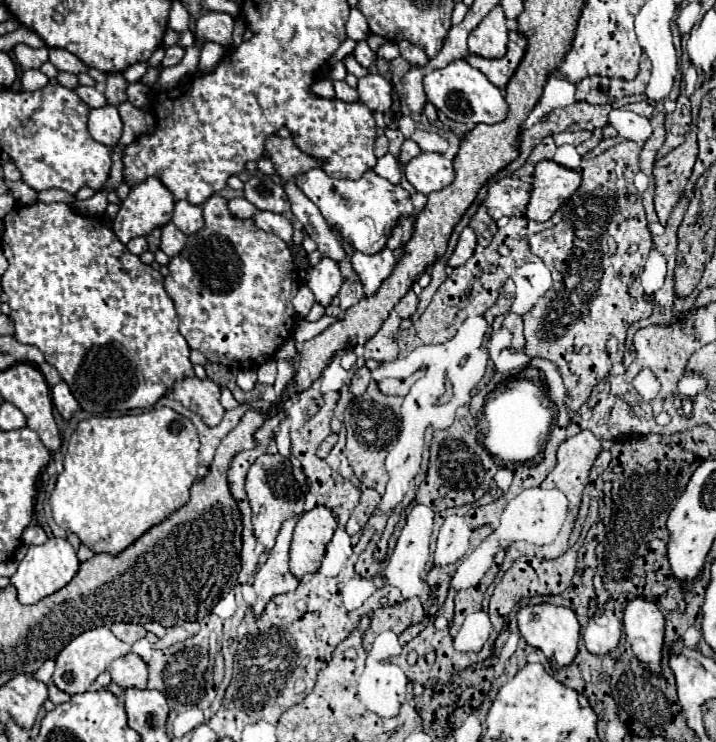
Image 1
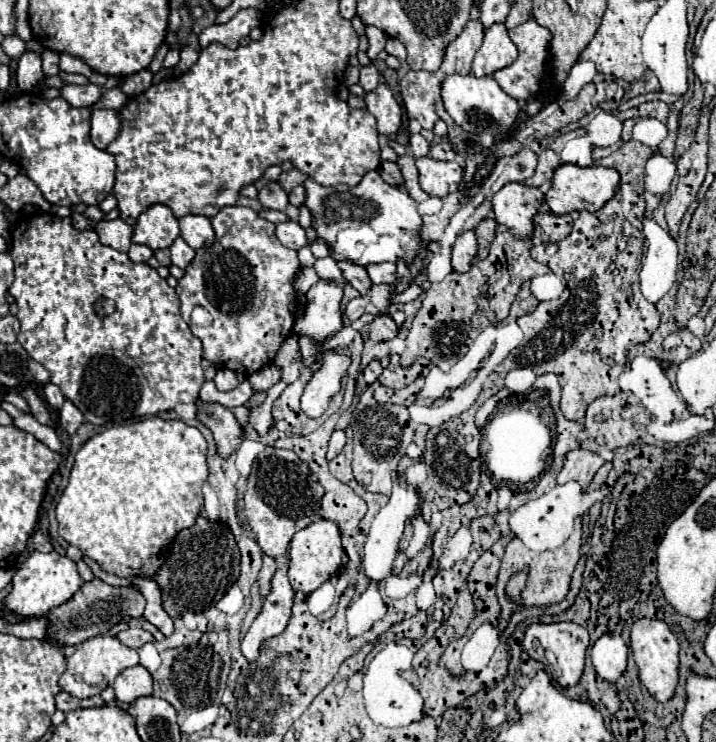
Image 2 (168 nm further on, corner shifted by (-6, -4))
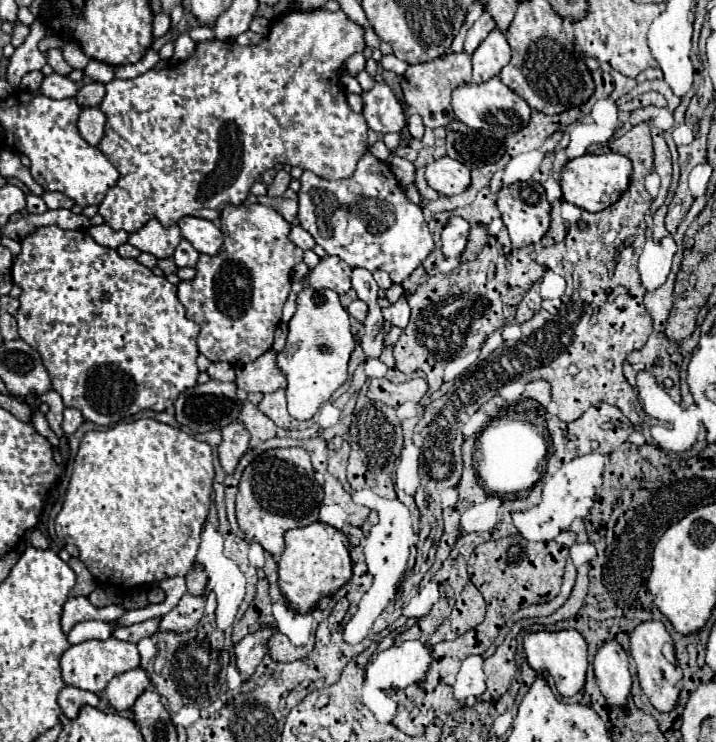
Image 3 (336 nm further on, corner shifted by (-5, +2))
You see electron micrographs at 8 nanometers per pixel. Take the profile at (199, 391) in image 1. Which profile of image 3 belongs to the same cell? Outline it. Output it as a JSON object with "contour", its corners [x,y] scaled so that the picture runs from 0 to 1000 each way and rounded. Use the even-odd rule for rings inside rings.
{"contour":[[[332,567],[310,575],[307,581],[310,581],[310,597],[304,602],[304,616],[307,616],[307,624],[310,624],[313,635],[324,637],[330,632],[335,616],[346,605],[349,586],[344,586],[344,578]]]}

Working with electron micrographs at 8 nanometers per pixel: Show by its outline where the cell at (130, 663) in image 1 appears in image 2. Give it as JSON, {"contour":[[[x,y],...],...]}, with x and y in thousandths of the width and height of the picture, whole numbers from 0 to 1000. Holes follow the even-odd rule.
{"contour":[[[189,896],[183,902],[175,902],[158,920],[158,929],[161,929],[161,939],[163,945],[172,945],[172,947],[186,947],[189,942],[194,939],[203,939],[203,937],[211,937],[211,923],[214,923],[214,915],[211,915],[211,907],[200,899],[200,896]]]}

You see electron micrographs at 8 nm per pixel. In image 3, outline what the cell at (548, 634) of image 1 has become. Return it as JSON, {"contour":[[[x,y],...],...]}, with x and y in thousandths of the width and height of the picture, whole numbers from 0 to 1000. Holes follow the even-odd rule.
{"contour":[[[804,848],[785,850],[746,850],[732,856],[732,880],[737,896],[749,904],[763,904],[777,920],[777,929],[785,939],[796,939],[816,926],[821,888],[818,888],[818,864]]]}

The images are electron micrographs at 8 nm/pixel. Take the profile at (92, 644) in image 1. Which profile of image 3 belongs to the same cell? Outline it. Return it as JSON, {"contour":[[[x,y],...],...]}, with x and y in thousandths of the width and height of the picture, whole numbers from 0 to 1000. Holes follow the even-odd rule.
{"contour":[[[154,858],[148,864],[131,861],[131,864],[117,864],[112,869],[101,869],[87,883],[84,899],[87,899],[87,915],[92,923],[103,923],[117,931],[140,934],[154,920],[156,912],[196,899],[196,883],[193,883],[193,875],[187,867],[176,867],[176,864],[159,861],[159,858]]]}

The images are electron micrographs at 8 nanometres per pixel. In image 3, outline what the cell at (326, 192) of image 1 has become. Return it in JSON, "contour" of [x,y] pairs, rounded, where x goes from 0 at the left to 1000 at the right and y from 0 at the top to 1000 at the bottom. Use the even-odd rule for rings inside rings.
{"contour":[[[511,206],[497,225],[497,233],[489,241],[475,244],[458,244],[450,239],[441,239],[436,230],[425,230],[422,255],[416,260],[416,298],[419,303],[439,319],[439,325],[453,333],[458,344],[469,344],[480,349],[489,360],[508,360],[514,365],[536,363],[545,368],[550,381],[561,381],[606,336],[603,317],[598,311],[598,303],[592,298],[592,287],[587,276],[570,271],[561,252],[556,252],[556,244],[545,225],[525,214],[520,206]]]}

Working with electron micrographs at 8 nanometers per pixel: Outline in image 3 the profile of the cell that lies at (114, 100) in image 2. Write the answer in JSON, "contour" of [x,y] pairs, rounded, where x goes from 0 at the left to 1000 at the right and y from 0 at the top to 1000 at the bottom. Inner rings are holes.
{"contour":[[[123,112],[123,115],[115,115],[106,133],[112,144],[137,144],[145,128],[148,128],[148,120],[142,112]]]}

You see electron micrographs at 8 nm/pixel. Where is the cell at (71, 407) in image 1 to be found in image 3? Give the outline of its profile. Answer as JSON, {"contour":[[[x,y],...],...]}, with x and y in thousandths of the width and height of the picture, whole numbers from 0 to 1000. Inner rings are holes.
{"contour":[[[101,549],[89,551],[87,578],[89,578],[89,584],[92,584],[92,586],[101,586],[101,584],[112,575],[112,570],[115,570],[115,567],[117,567],[117,562],[115,562],[115,557],[112,557],[109,551],[101,551]]]}

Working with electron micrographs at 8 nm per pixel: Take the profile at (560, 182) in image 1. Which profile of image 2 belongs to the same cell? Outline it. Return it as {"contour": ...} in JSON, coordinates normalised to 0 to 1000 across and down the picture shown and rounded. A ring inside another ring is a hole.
{"contour":[[[784,222],[775,230],[772,252],[761,263],[761,274],[770,279],[770,287],[789,290],[797,284],[837,284],[862,257],[865,252],[865,233],[856,225],[809,225],[809,222]]]}

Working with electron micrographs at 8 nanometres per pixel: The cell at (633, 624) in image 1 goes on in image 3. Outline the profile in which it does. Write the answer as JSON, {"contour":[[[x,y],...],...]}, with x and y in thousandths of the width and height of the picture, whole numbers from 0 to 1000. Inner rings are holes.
{"contour":[[[899,837],[880,853],[883,888],[888,894],[891,918],[894,918],[897,931],[902,934],[902,939],[919,958],[939,958],[944,950],[944,942],[947,942],[947,929],[941,923],[953,915],[953,904],[944,894],[936,894],[927,885],[927,880],[925,880],[927,867],[939,867],[939,858],[933,856],[933,850],[927,848],[927,842],[922,837]]]}

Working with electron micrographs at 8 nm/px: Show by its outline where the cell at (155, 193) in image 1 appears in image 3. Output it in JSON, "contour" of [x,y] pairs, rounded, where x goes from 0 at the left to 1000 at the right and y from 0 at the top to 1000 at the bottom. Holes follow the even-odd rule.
{"contour":[[[209,295],[198,309],[182,317],[179,327],[193,333],[196,338],[212,341],[218,349],[226,349],[226,346],[240,346],[243,336],[251,327],[251,319],[254,317],[249,303],[229,306],[221,295]]]}

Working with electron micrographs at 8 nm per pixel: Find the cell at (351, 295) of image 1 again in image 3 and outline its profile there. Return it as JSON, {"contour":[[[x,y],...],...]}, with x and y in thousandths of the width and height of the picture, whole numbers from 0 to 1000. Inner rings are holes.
{"contour":[[[497,403],[497,406],[492,406],[492,408],[489,408],[486,422],[489,422],[497,433],[508,433],[508,427],[511,427],[511,422],[514,422],[514,414],[511,414],[511,408],[508,408],[508,406]]]}

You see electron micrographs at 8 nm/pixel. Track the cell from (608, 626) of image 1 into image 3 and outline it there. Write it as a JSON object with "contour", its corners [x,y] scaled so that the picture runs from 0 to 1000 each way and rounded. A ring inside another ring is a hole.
{"contour":[[[860,861],[844,864],[830,885],[830,907],[841,937],[852,950],[869,953],[874,950],[874,939],[883,926],[880,912],[880,891],[874,877]]]}

